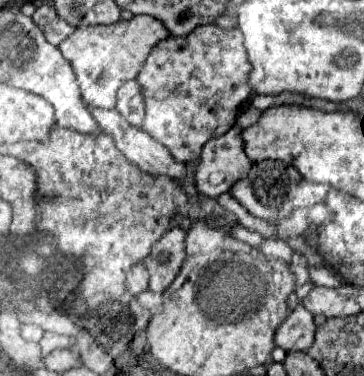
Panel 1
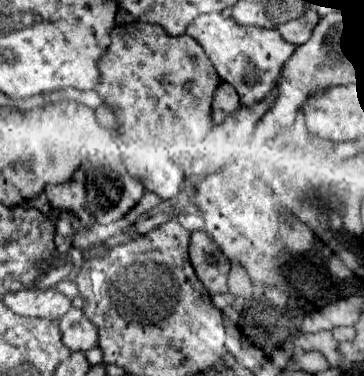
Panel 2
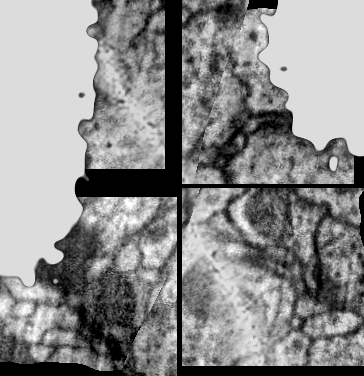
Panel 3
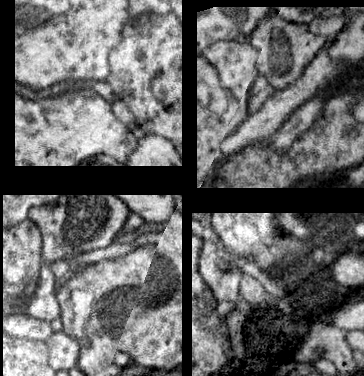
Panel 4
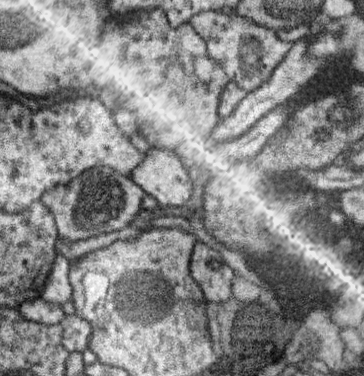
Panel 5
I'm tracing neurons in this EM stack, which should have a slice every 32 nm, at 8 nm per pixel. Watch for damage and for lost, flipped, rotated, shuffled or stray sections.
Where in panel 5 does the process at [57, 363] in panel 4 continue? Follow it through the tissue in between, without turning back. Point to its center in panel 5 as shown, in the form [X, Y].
[77, 333]

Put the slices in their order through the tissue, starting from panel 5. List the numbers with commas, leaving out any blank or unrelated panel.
5, 4, 3, 2, 1

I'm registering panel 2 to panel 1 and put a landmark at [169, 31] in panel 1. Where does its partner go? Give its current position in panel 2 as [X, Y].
[184, 30]

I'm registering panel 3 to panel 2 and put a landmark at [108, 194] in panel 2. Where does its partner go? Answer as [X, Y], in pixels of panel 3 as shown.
[263, 214]

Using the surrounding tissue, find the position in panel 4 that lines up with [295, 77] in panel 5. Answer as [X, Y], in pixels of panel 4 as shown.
[325, 74]

